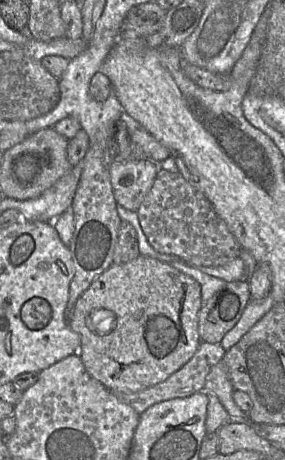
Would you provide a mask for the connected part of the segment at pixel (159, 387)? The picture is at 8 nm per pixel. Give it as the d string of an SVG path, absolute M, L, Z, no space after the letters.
M201 341L191 359L164 381L134 393L116 393L139 415L155 403L188 397L204 390L211 368L223 358L226 350L219 343Z

